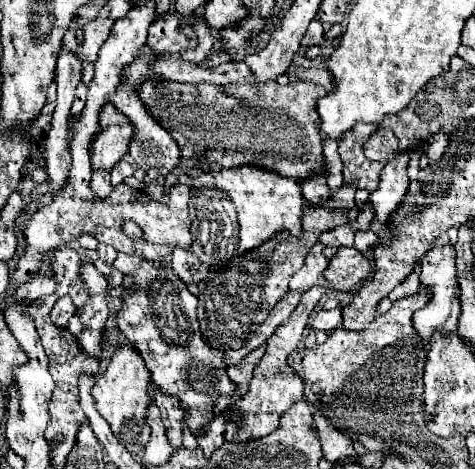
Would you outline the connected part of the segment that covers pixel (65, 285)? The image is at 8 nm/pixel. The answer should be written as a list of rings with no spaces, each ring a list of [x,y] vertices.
[[[59,246],[51,250],[51,272],[53,280],[57,284],[53,296],[47,298],[61,298],[61,296],[71,296],[73,304],[83,304],[85,302],[85,286],[77,280],[77,268],[81,266],[81,260],[67,260],[69,250],[65,246]]]

